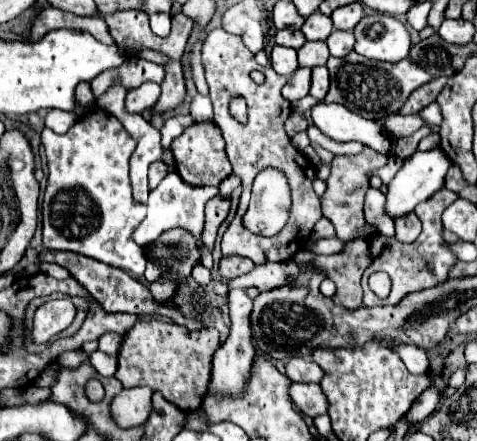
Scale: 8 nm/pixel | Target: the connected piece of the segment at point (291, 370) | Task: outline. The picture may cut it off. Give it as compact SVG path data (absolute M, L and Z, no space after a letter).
M291 358L287 362L287 376L291 382L319 382L323 378L323 370L313 360Z

